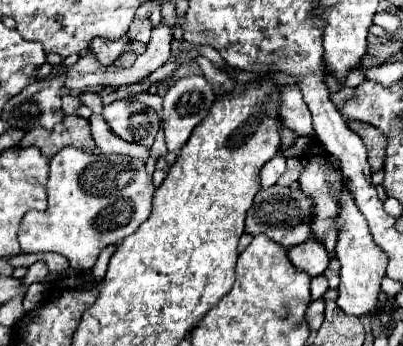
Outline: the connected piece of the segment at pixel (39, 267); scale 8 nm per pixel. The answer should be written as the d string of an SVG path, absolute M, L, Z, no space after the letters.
M37 261L35 265L31 265L31 267L29 267L29 271L27 271L25 279L23 279L23 285L25 285L25 287L29 287L31 283L41 283L41 281L47 277L47 273L49 273L47 265L45 265L43 261Z

